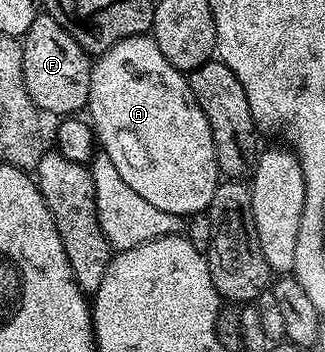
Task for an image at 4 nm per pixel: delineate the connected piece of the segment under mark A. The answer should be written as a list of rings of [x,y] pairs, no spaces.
[[[149,35],[128,37],[112,45],[106,53],[100,54],[92,62],[89,74],[91,75],[91,87],[89,88],[87,117],[92,124],[95,141],[99,146],[100,152],[101,149],[105,152],[102,154],[112,163],[115,171],[119,171],[123,183],[127,183],[127,187],[131,187],[131,191],[135,191],[135,195],[139,195],[139,199],[147,199],[147,203],[151,203],[151,207],[168,213],[174,219],[180,219],[181,216],[184,218],[186,215],[204,214],[219,184],[219,170],[217,167],[217,156],[215,155],[215,143],[211,135],[211,127],[207,123],[207,115],[203,115],[203,111],[191,91],[186,74],[176,69],[171,63],[167,63],[163,51],[159,51],[159,47],[153,41],[152,36]]]

